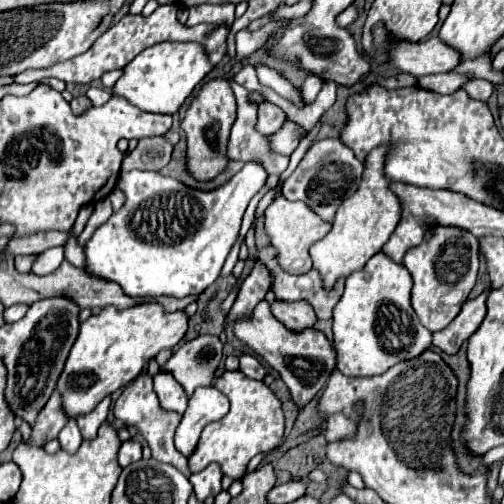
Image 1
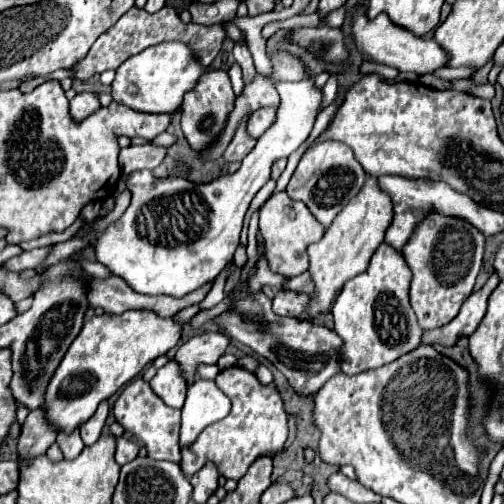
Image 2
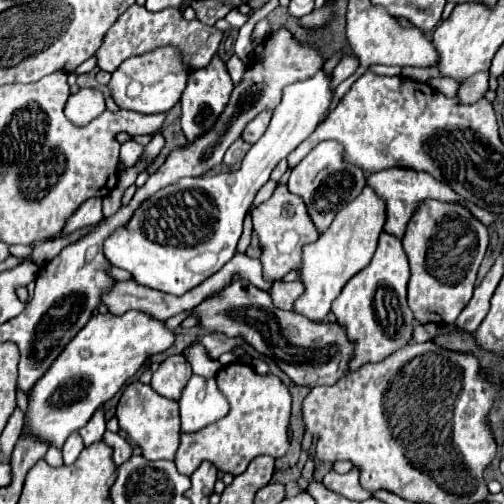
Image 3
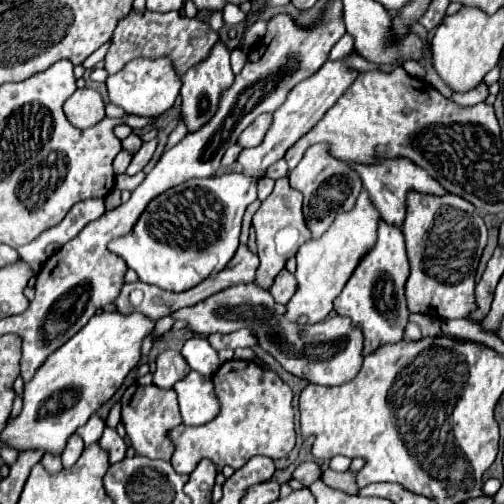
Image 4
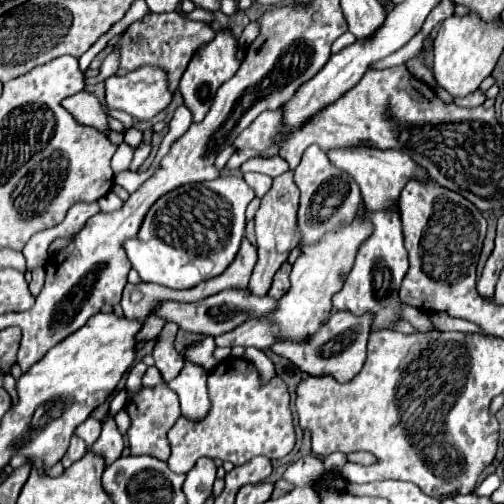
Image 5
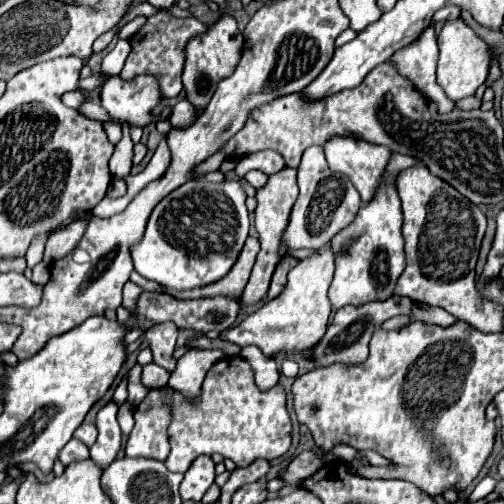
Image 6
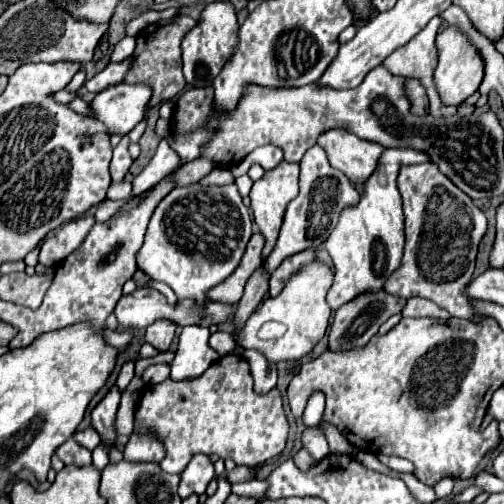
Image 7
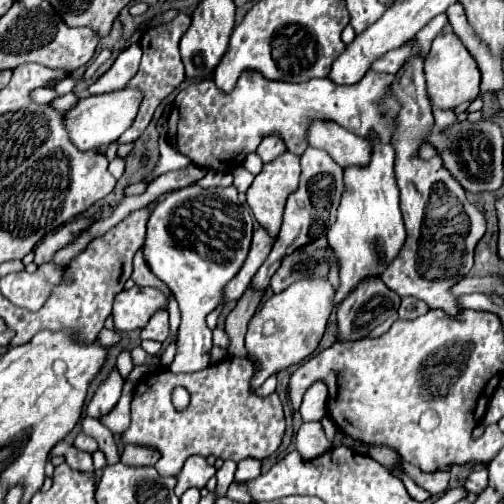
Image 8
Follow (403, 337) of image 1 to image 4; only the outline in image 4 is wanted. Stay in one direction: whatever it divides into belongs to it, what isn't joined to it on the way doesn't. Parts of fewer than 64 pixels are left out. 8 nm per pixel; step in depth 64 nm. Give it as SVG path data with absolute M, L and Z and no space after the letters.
M384 220L378 222L378 238L368 254L362 256L354 274L346 282L342 294L334 300L334 310L340 316L348 316L364 330L364 352L372 352L376 344L402 340L404 326L408 322L408 308L404 300L404 282L408 278L408 258L404 248L402 230Z

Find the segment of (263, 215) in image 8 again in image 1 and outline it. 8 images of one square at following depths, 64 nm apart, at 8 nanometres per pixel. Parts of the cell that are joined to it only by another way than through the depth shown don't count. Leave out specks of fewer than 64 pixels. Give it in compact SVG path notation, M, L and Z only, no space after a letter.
M280 194L278 198L272 200L272 204L264 212L264 230L270 238L270 244L278 252L280 268L290 274L304 274L312 268L308 248L330 230L330 224L320 220L308 206L304 206L300 202L290 202Z

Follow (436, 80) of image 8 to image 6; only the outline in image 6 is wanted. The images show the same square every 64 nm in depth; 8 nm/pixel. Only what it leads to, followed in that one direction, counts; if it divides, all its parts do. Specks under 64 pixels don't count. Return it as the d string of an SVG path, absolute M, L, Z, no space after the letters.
M454 20L454 22L444 24L438 36L438 48L440 48L440 60L438 60L436 78L442 90L446 92L446 96L452 102L472 96L478 90L478 86L484 84L488 76L490 58L492 58L490 46L480 36L476 36L476 32L464 20Z

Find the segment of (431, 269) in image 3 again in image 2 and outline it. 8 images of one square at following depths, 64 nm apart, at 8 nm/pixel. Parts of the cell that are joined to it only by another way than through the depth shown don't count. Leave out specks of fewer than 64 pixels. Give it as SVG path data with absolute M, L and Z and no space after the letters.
M432 210L416 224L410 240L402 248L402 254L412 270L410 304L418 316L420 328L440 328L456 318L460 306L472 294L476 276L482 266L484 244L486 236L470 222L444 216L436 210Z

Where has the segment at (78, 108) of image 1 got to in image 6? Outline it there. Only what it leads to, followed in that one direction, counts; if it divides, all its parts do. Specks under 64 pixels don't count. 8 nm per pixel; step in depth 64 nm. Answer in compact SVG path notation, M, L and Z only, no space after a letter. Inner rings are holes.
M74 90L74 92L66 92L66 94L62 96L62 102L64 102L66 106L74 108L74 110L78 110L78 108L80 108L82 100L84 100L84 94L82 94L80 90ZM105 122L104 128L108 132L108 139L112 144L118 144L122 138L122 127L120 123L117 122Z

